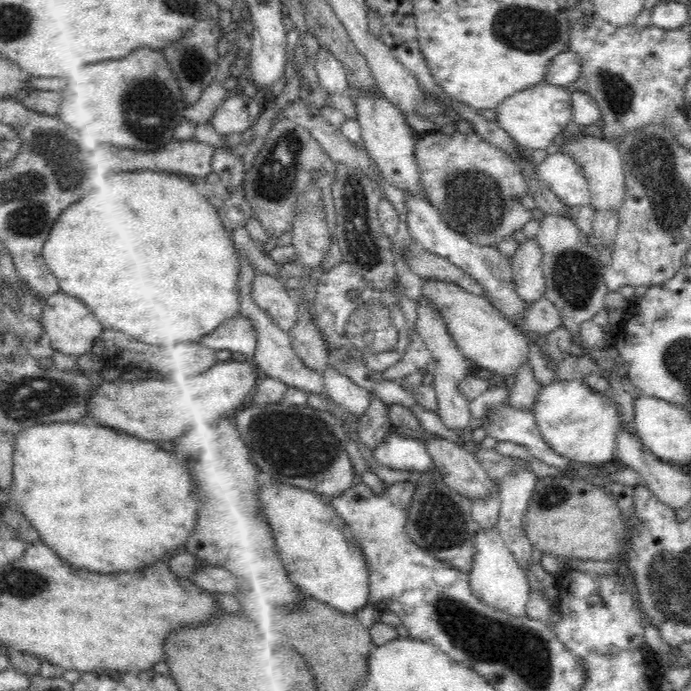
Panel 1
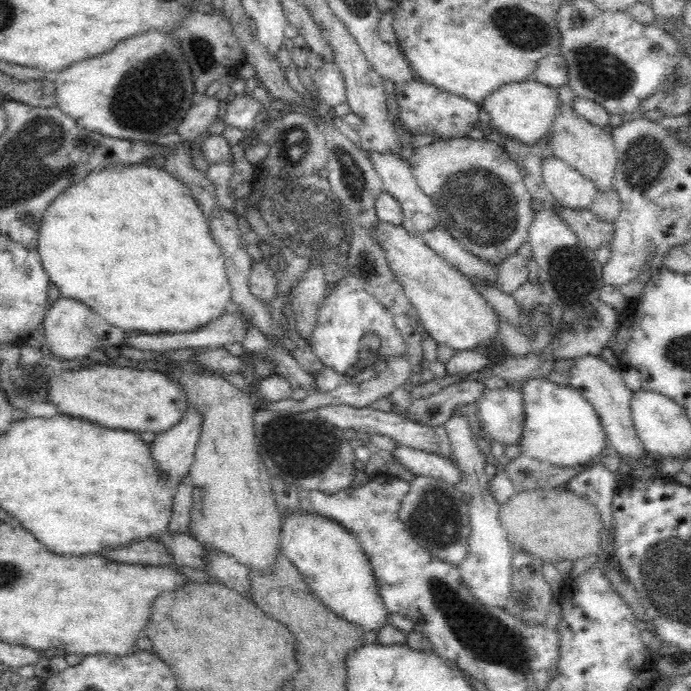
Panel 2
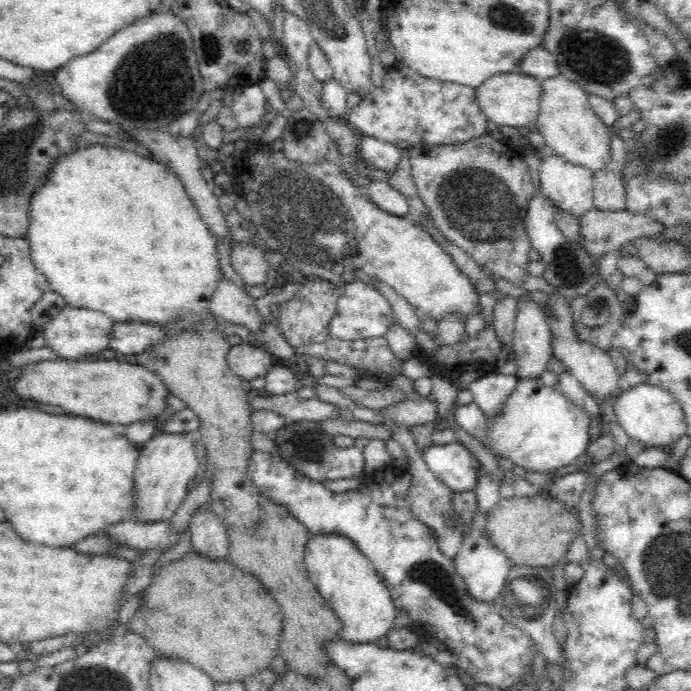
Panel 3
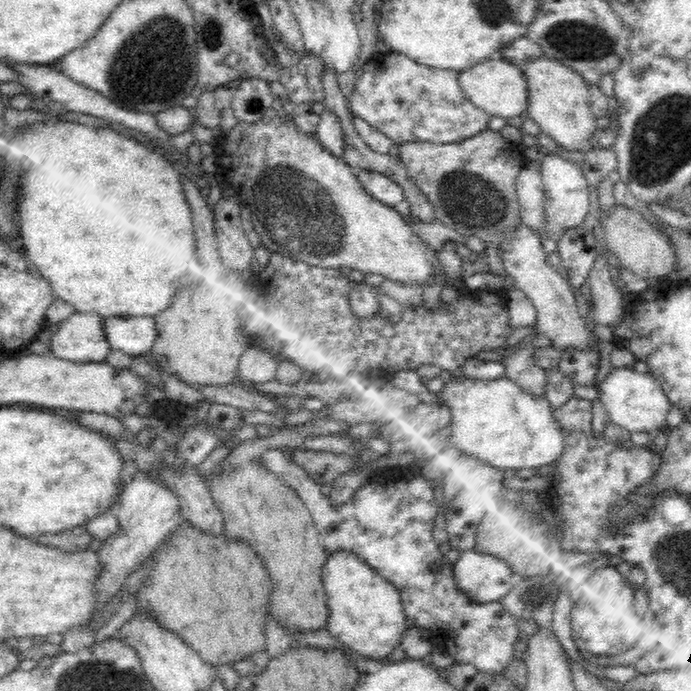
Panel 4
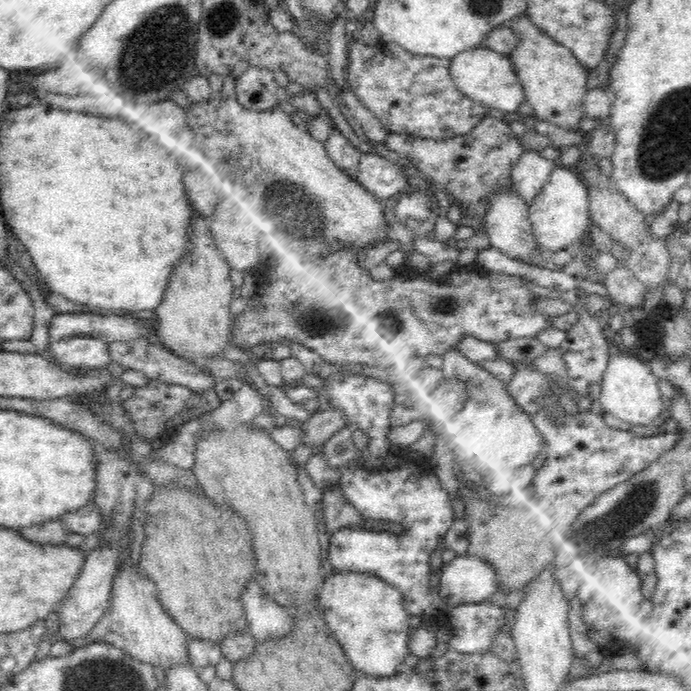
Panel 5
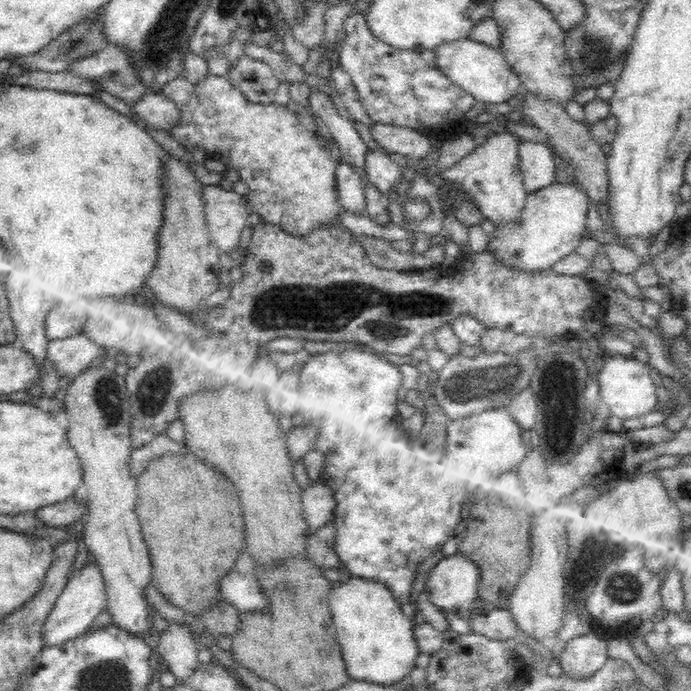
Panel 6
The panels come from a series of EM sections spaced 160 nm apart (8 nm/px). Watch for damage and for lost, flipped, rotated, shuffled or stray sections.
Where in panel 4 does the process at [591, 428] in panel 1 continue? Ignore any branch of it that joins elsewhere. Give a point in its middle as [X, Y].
[493, 419]

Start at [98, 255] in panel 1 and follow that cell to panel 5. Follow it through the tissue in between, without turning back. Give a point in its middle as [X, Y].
[104, 213]

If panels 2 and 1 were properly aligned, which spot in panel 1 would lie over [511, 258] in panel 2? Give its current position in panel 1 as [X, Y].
[510, 254]

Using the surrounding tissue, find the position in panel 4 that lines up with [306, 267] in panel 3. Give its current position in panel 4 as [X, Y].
[301, 263]

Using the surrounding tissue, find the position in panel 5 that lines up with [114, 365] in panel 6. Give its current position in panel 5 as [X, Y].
[115, 368]

